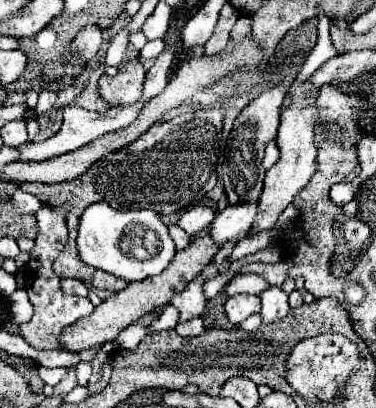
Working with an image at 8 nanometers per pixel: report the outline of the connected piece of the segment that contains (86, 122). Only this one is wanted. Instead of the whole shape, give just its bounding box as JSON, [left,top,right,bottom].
[18,102,146,162]

